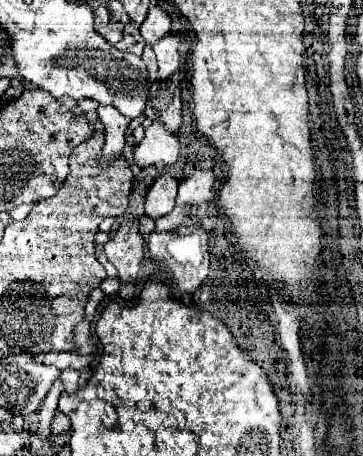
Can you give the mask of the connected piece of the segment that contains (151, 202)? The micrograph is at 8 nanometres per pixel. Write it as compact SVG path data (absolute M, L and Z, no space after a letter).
M163 173L155 179L155 183L149 187L147 197L145 197L145 211L151 219L159 219L173 211L177 185L179 185L179 181L167 173Z

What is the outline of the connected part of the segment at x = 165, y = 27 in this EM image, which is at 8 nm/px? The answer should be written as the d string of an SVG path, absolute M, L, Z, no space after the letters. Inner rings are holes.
M157 5L151 7L147 13L147 19L141 25L141 37L147 45L155 45L161 37L171 33L171 17Z

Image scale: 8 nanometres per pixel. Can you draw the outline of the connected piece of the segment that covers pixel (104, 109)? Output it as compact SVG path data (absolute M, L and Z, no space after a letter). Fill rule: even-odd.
M99 105L97 115L105 127L103 163L109 163L121 155L121 149L125 145L125 133L127 133L131 119L127 119L123 113L119 113L113 105Z

